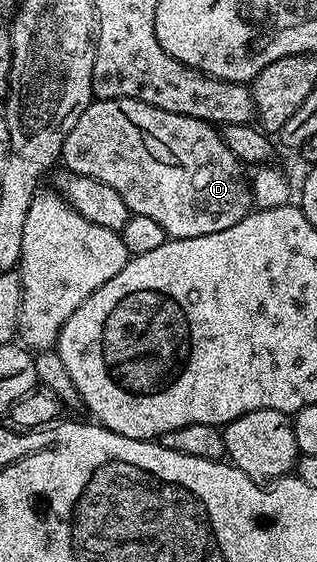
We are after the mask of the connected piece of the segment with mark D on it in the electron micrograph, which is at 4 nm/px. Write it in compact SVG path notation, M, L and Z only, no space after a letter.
M119 97L105 101L93 100L92 104L86 107L86 111L82 111L78 123L74 123L74 131L70 131L70 135L66 135L62 165L65 165L63 168L67 172L75 173L77 177L89 177L98 183L106 183L106 187L114 187L114 191L118 191L118 195L122 195L129 214L137 213L156 220L162 226L162 231L166 231L169 238L172 239L214 235L214 231L226 231L226 227L234 227L234 223L238 223L253 208L252 187L246 173L244 177L245 166L233 155L230 147L226 147L223 136L209 122L199 121L193 117L178 115L170 111L162 111L158 107L142 103L137 97Z

